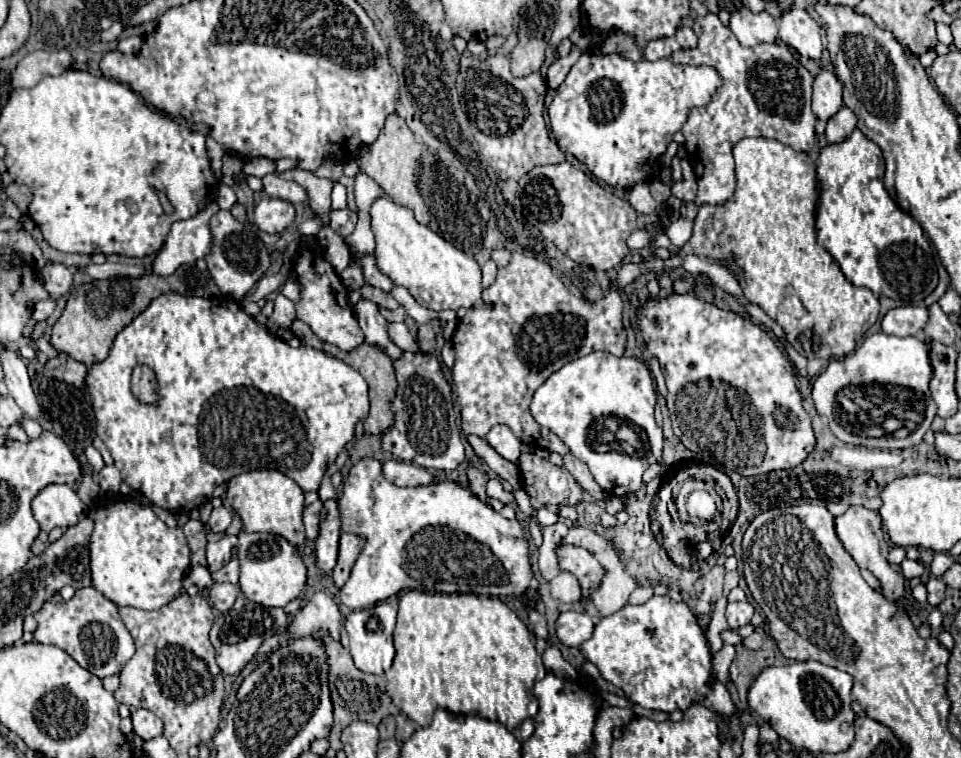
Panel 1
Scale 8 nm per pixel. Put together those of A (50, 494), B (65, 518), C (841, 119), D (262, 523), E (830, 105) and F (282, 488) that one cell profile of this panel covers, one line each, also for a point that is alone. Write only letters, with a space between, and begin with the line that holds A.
A B
C
D F
E

